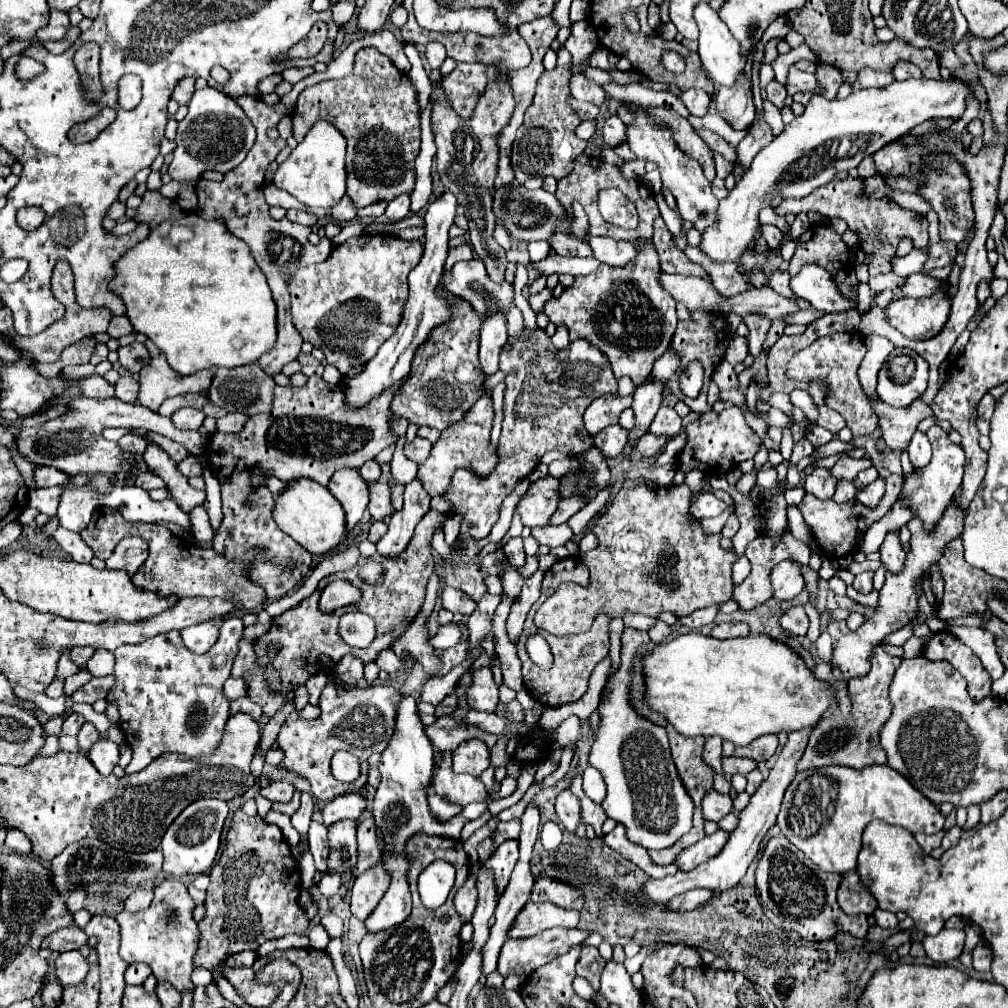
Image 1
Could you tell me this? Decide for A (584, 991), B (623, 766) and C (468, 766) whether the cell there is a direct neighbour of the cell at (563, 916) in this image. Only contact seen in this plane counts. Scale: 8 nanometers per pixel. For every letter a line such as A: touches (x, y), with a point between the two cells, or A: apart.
A: apart
B: apart
C: apart

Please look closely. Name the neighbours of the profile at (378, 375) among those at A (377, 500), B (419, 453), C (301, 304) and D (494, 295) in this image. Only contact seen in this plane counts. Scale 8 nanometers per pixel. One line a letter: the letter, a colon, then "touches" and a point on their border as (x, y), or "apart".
A: apart
B: apart
C: touches (404, 303)
D: touches (440, 277)

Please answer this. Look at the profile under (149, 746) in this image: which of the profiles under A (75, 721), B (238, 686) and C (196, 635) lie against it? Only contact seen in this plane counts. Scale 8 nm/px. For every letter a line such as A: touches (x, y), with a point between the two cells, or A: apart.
A: apart
B: touches (223, 690)
C: touches (203, 652)

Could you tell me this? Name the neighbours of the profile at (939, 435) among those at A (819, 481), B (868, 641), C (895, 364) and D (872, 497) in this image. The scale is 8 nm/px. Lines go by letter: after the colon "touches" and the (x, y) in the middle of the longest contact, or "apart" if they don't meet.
A: apart
B: touches (938, 519)
C: apart
D: apart

